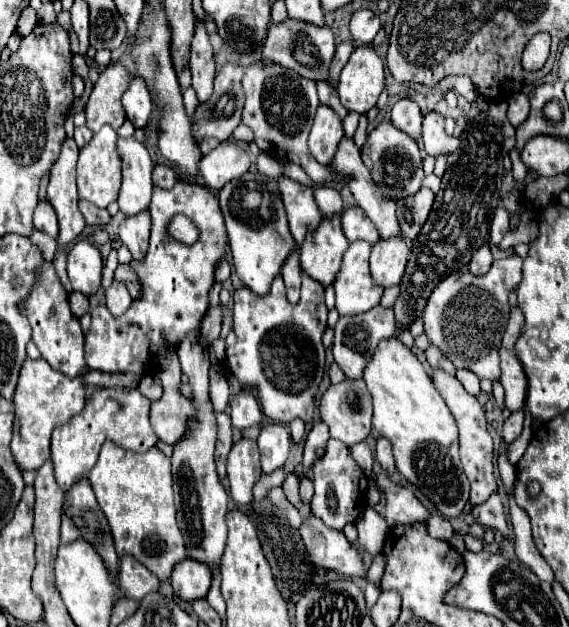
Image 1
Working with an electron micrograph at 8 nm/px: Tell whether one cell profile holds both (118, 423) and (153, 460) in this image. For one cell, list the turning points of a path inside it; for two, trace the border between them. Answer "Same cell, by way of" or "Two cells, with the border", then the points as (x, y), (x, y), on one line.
Two cells, with the border (87, 478), (98, 460), (102, 445), (106, 441), (113, 441), (120, 445), (120, 447), (125, 447), (135, 452), (148, 452), (152, 447), (156, 446)

